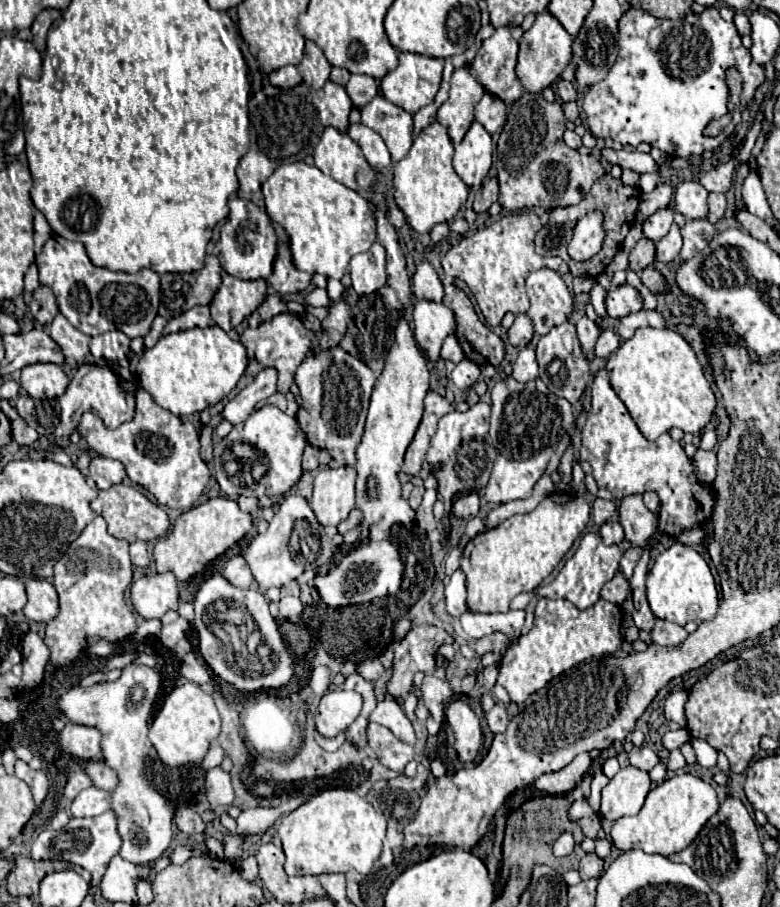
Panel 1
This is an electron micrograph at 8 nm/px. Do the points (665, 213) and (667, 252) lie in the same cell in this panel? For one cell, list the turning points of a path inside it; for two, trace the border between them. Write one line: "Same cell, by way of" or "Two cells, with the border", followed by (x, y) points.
Two cells, with the border (655, 243), (658, 242), (658, 240), (664, 238), (664, 236), (666, 236), (666, 234), (668, 234), (668, 232), (670, 231), (670, 228), (675, 224)

